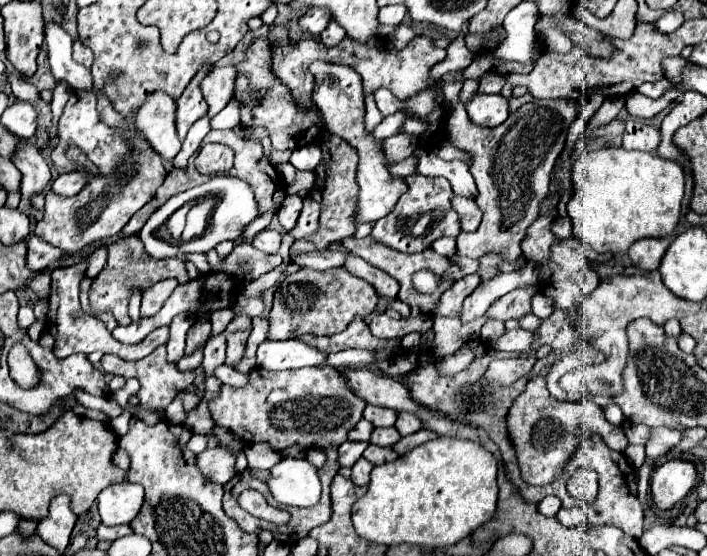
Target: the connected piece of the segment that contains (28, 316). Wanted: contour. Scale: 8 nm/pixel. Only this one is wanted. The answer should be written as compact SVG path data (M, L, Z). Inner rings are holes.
M20 307L20 311L18 311L18 325L20 325L22 329L28 329L34 321L36 321L36 319L34 319L32 307Z

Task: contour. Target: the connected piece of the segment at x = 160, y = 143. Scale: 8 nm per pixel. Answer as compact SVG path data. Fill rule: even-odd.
M162 91L152 93L146 99L144 107L138 111L138 129L162 155L162 159L174 159L180 151L180 139L176 135L174 119L176 101Z

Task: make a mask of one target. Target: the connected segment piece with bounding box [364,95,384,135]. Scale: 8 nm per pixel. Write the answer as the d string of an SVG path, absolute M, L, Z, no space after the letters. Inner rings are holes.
M368 95L368 99L366 99L366 117L364 117L366 131L372 135L372 133L374 133L374 129L376 129L376 125L380 125L380 121L382 121L382 119L384 119L384 117L380 115L380 111L378 111L378 107L376 107L374 97L372 97L372 95Z

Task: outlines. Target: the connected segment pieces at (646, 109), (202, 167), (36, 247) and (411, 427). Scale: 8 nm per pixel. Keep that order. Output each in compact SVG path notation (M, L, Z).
M676 89L670 91L670 93L666 93L664 97L660 97L656 101L654 99L648 99L644 95L638 95L638 93L630 93L628 99L626 99L626 109L628 109L628 113L634 119L650 119L656 113L660 113L662 109L666 109L666 103L670 105L674 101L680 101L680 93L676 93Z
M210 143L198 151L194 165L202 175L212 175L212 171L214 173L228 171L232 167L232 159L234 159L234 151L230 151L230 147Z
M32 235L28 241L28 267L30 269L46 269L52 263L60 261L64 257L60 247L44 243L44 239L38 239L38 235Z
M402 411L402 413L398 413L398 421L394 427L398 429L400 435L410 435L410 433L416 433L418 429L422 429L422 423L416 415Z

